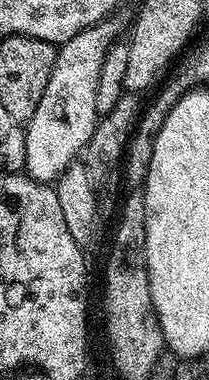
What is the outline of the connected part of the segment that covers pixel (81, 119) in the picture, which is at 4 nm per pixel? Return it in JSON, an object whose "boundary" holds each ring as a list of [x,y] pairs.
{"boundary":[[[107,18],[94,24],[88,30],[80,30],[76,38],[68,38],[68,42],[57,45],[56,62],[52,66],[52,74],[48,78],[48,86],[44,86],[44,94],[40,94],[40,106],[36,106],[36,114],[24,125],[24,154],[26,155],[25,175],[41,184],[50,184],[58,179],[70,164],[75,163],[83,155],[94,128],[97,127],[100,114],[96,110],[96,86],[100,82],[100,66],[104,66],[104,54],[119,39],[118,24],[114,18]]]}

